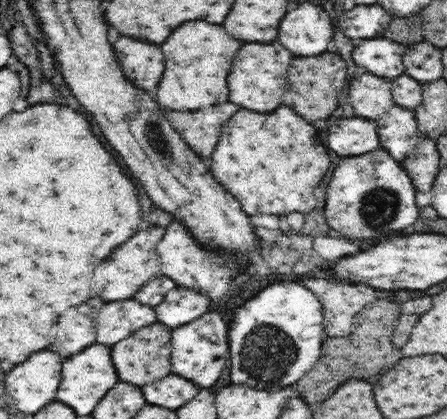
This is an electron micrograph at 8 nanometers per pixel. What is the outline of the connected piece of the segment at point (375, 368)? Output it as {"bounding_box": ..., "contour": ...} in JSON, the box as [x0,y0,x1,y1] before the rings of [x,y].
{"bounding_box":[293,298,403,403],"contour":[[[375,298],[369,303],[369,307],[365,307],[357,317],[354,317],[352,332],[349,335],[325,338],[320,349],[319,361],[293,387],[297,387],[299,395],[307,403],[319,403],[329,399],[337,391],[337,387],[347,379],[371,379],[381,375],[381,371],[391,369],[403,357],[401,351],[395,349],[391,343],[391,335],[397,327],[400,315],[401,309],[395,301]]]}

